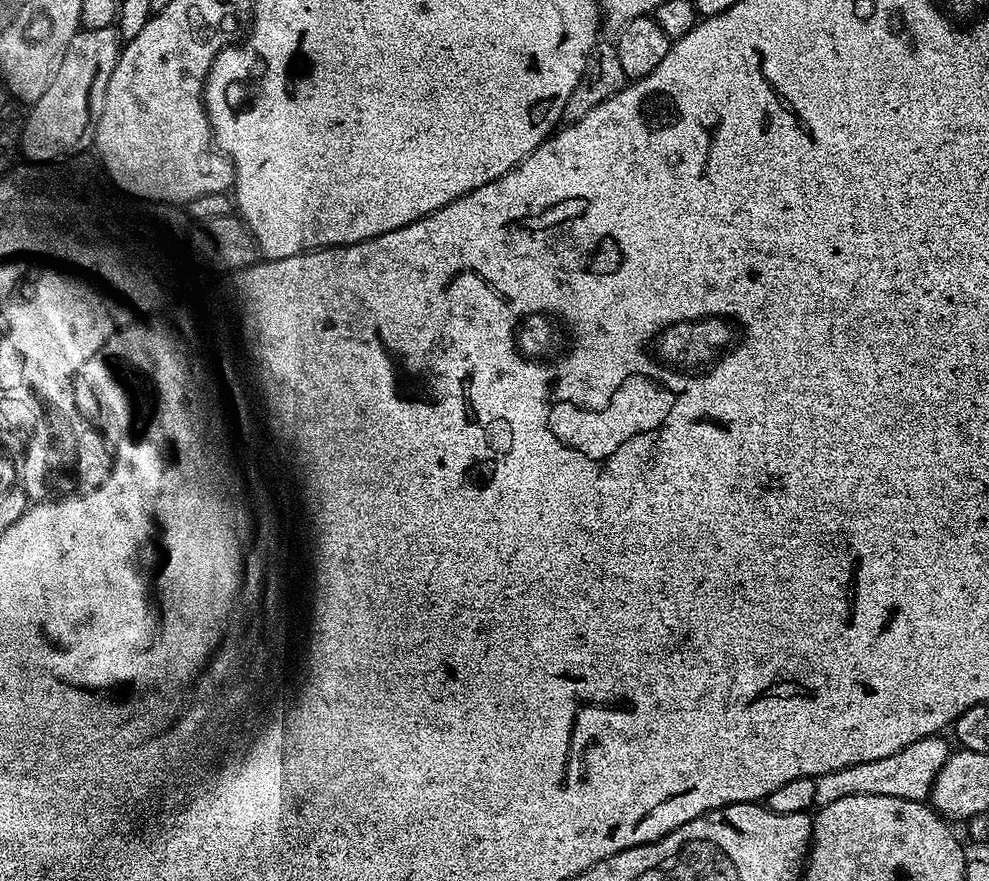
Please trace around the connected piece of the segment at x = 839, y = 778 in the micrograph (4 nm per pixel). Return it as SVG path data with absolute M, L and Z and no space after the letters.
M943 735L927 736L902 750L898 754L890 754L890 758L878 758L874 762L866 762L858 766L846 766L842 770L834 770L830 774L815 777L814 798L820 808L830 806L830 802L838 802L838 798L850 798L858 794L874 794L886 798L906 798L907 800L927 801L932 794L932 787L943 764L950 755L950 747Z

